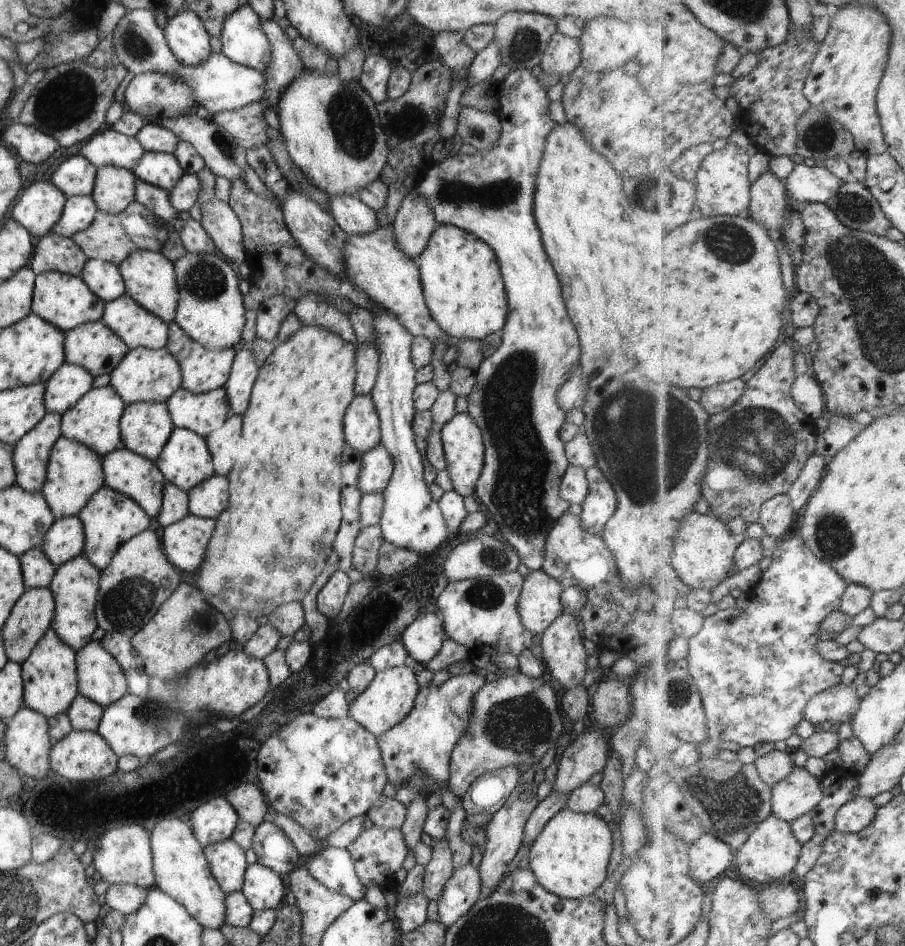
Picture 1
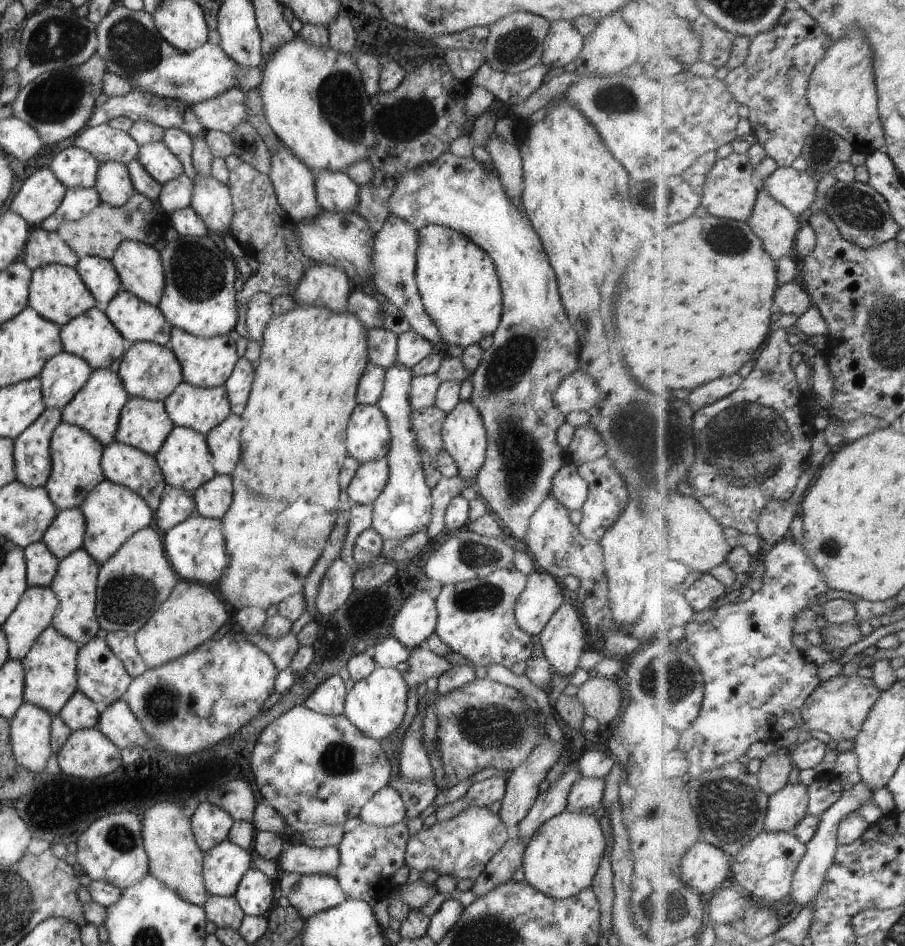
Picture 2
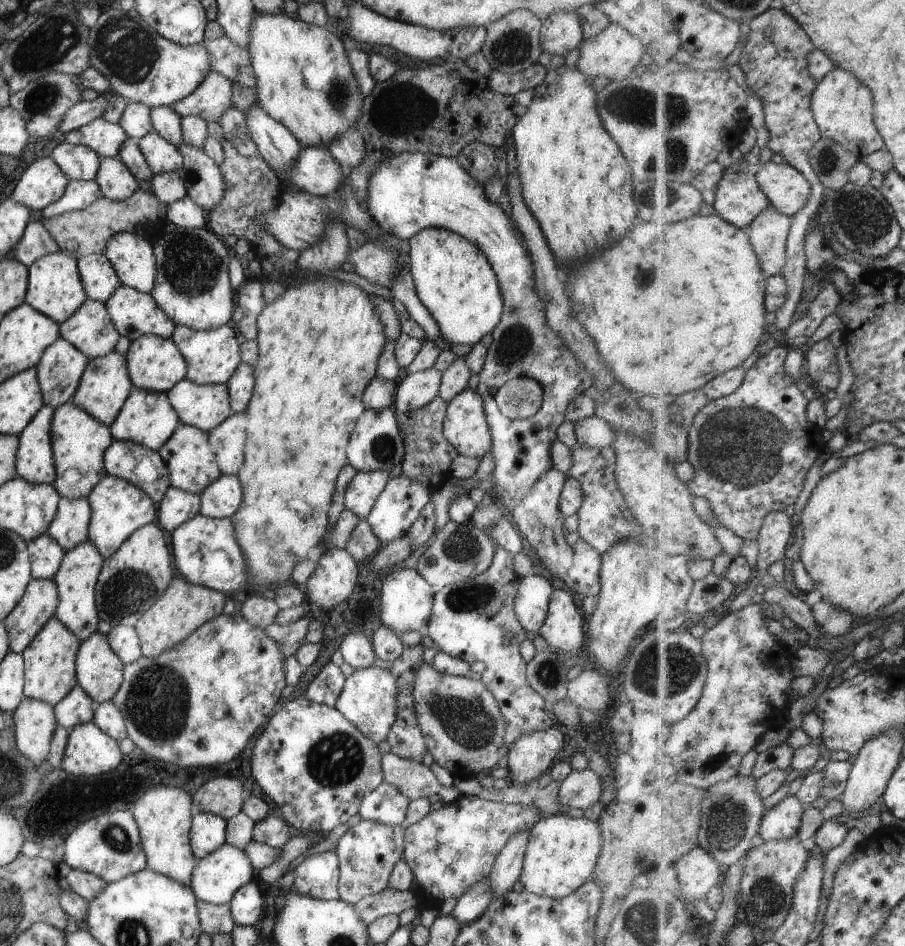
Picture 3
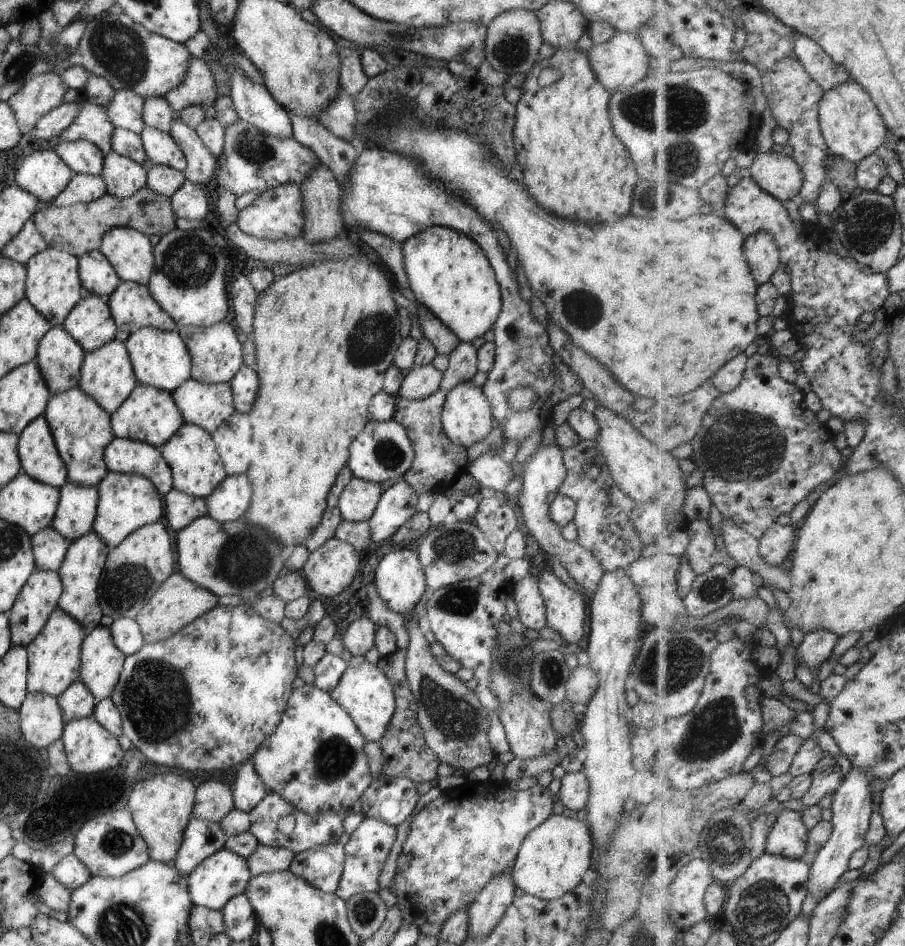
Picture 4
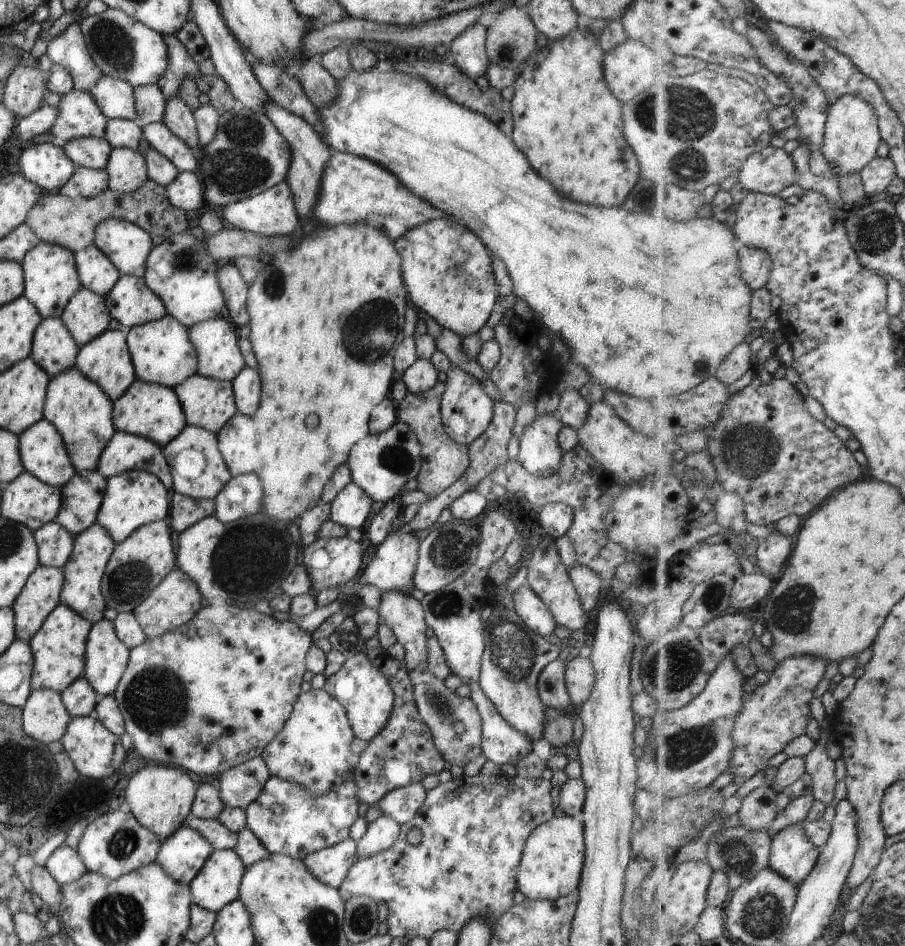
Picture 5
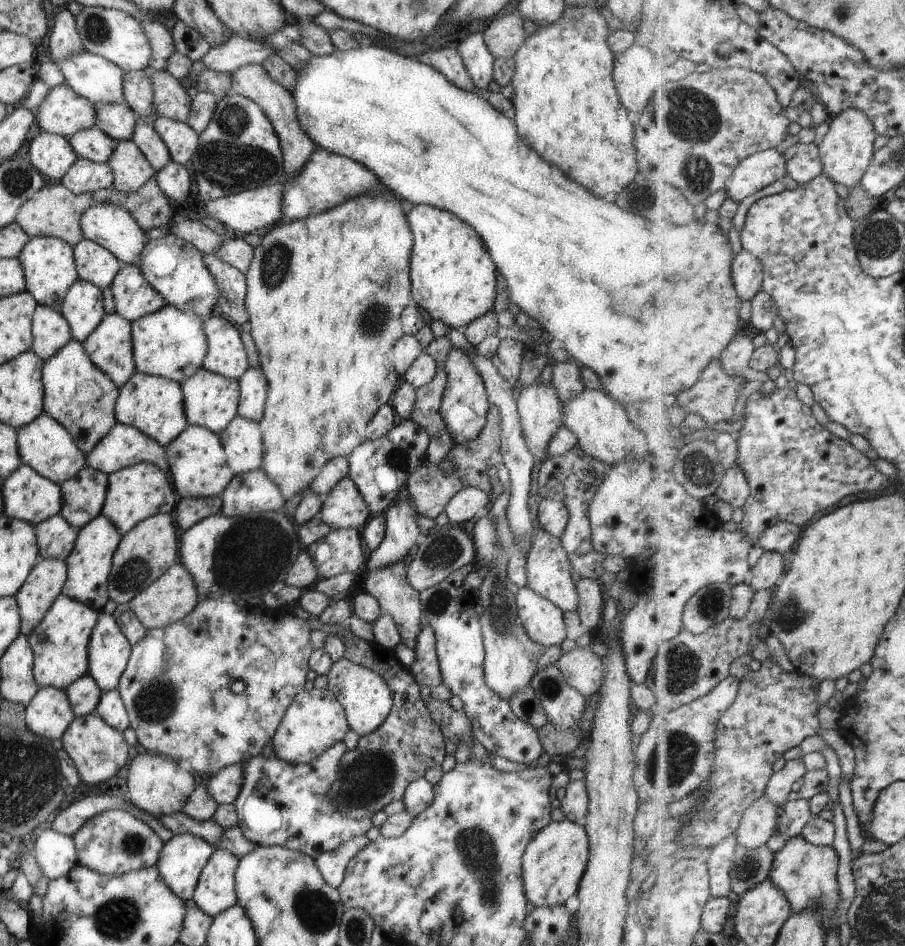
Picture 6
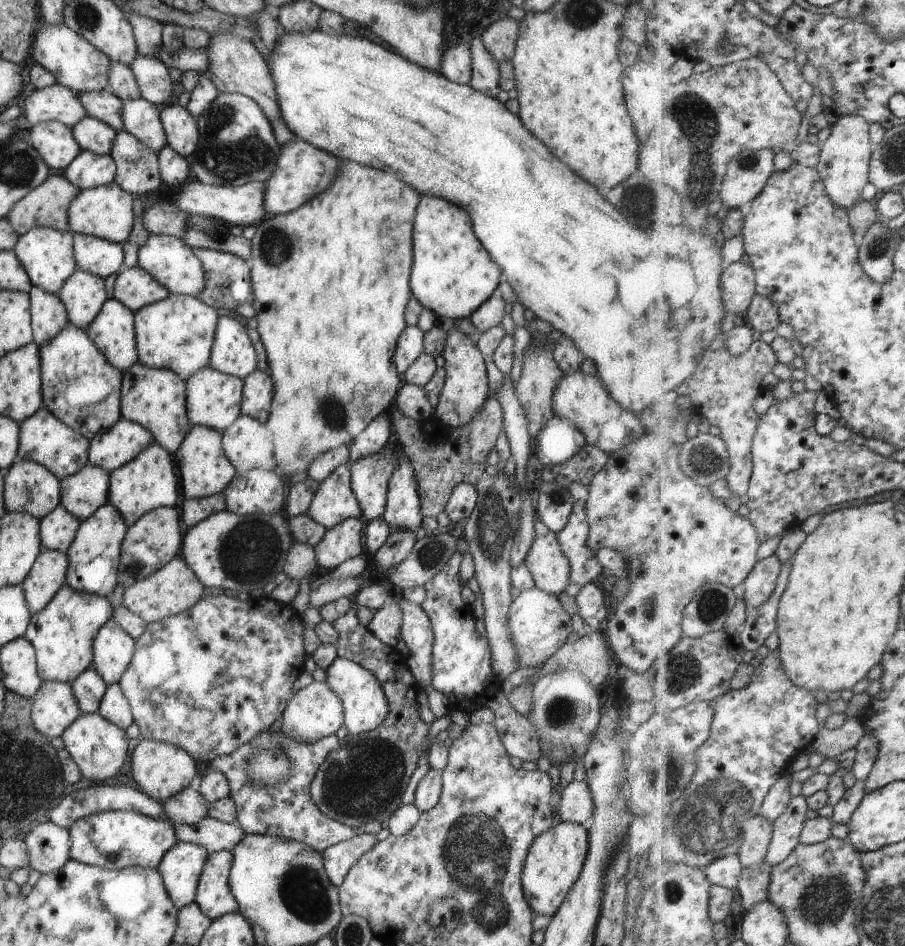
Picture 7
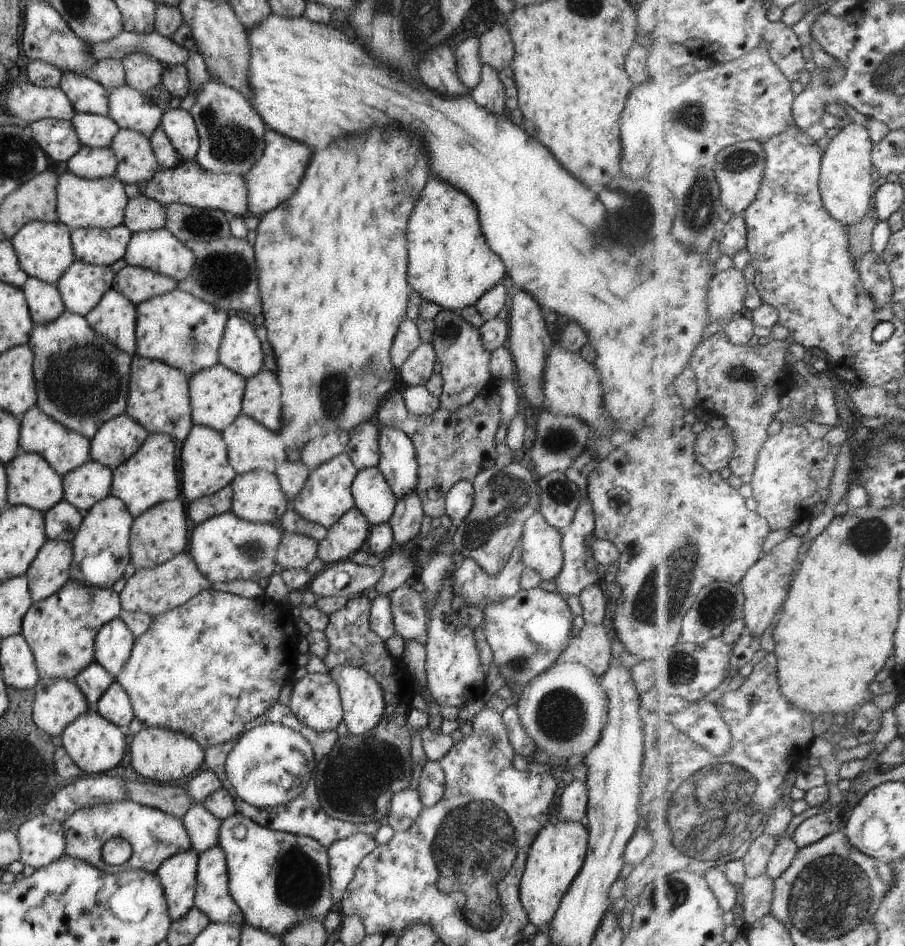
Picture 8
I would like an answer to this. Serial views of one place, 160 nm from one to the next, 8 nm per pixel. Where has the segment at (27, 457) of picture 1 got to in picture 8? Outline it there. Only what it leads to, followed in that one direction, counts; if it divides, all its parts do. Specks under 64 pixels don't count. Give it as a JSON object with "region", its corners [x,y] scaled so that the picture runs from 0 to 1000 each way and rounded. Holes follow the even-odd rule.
{"region":[[[39,428],[32,431],[28,438],[24,438],[21,443],[21,477],[46,482],[54,489],[54,493],[67,503],[98,485],[99,464],[90,461],[86,457],[72,452],[49,436],[45,436]]]}

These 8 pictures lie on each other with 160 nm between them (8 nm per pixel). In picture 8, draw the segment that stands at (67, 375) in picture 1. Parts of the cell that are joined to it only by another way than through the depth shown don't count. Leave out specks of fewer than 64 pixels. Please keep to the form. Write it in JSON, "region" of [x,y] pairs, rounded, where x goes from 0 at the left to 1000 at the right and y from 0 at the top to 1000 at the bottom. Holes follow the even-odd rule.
{"region":[[[30,293],[22,305],[25,308],[38,345],[61,338],[65,331],[72,328],[62,301],[48,298],[39,293]]]}

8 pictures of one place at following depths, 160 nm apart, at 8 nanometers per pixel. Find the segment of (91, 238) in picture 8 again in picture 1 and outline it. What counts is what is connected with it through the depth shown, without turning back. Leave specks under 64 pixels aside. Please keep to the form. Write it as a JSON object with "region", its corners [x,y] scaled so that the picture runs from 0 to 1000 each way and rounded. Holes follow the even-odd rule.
{"region":[[[96,274],[88,288],[94,302],[115,320],[137,310],[137,298],[131,284],[109,274]]]}

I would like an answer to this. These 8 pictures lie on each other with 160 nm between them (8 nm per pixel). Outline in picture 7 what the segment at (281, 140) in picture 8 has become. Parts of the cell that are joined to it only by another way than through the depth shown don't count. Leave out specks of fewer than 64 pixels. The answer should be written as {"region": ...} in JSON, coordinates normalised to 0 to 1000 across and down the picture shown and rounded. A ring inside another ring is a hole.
{"region":[[[325,146],[318,153],[309,154],[308,165],[298,185],[292,190],[292,223],[297,226],[315,226],[337,216],[344,207],[357,203],[370,188],[375,169],[361,161],[346,156],[344,152]]]}

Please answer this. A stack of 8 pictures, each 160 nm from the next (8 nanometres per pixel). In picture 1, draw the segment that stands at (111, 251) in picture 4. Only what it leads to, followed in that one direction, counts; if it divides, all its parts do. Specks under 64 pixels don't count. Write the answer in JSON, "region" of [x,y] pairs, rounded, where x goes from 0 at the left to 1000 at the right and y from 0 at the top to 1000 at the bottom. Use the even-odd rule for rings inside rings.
{"region":[[[148,264],[130,279],[129,283],[137,298],[137,309],[156,326],[175,334],[185,342],[192,338],[197,313],[190,277],[177,266]]]}

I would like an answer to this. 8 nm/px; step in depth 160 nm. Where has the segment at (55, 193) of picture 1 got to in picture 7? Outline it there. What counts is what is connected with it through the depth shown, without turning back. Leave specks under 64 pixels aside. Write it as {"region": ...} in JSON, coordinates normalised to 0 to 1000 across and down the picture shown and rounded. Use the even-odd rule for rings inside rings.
{"region":[[[63,128],[38,131],[32,138],[33,151],[59,180],[70,180],[88,160],[80,137]]]}

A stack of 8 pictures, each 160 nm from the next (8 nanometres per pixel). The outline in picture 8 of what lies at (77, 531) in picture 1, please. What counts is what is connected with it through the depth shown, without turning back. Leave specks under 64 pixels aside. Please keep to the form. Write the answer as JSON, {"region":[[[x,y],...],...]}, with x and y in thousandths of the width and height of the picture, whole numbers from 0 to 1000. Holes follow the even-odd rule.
{"region":[[[96,485],[69,505],[70,527],[91,542],[122,522],[124,496]]]}

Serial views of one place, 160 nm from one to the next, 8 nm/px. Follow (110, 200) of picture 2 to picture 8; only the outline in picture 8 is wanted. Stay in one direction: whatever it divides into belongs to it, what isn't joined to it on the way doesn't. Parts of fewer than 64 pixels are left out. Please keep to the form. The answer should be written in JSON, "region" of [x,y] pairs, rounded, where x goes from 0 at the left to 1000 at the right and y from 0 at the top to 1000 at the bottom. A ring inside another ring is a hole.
{"region":[[[130,136],[119,154],[127,164],[125,186],[134,195],[160,195],[176,178],[165,147],[145,136]]]}

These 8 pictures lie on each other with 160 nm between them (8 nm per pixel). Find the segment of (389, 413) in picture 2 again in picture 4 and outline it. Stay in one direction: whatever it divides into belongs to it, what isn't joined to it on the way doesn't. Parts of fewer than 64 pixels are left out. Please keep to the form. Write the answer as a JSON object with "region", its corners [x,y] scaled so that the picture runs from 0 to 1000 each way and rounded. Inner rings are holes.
{"region":[[[444,506],[420,523],[419,531],[406,551],[411,576],[424,574],[428,569],[433,568],[439,558],[460,543],[462,524]]]}

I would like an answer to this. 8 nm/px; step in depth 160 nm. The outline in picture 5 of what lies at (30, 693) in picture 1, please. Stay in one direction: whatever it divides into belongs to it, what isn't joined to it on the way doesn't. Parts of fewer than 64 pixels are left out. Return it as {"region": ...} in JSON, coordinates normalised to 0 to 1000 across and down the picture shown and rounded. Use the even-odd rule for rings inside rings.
{"region":[[[64,637],[48,660],[31,678],[36,703],[33,729],[55,728],[67,733],[78,721],[92,716],[94,678],[102,659],[77,645],[72,638]]]}

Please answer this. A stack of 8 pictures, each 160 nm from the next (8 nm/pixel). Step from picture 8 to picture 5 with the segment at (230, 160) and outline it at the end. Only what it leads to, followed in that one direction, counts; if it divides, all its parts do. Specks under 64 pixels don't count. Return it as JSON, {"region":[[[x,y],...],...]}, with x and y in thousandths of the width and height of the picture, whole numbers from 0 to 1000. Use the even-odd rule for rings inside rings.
{"region":[[[264,106],[240,125],[238,146],[223,155],[222,167],[213,184],[221,190],[224,211],[231,218],[244,218],[270,211],[315,191],[322,169],[320,156],[304,133],[288,118],[269,114]]]}

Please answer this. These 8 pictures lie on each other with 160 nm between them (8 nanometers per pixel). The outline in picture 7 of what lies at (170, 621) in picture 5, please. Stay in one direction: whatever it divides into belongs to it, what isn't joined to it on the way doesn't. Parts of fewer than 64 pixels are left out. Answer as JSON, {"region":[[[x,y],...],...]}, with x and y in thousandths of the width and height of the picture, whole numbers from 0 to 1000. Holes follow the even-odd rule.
{"region":[[[196,586],[171,605],[138,621],[135,640],[161,659],[168,659],[211,643],[224,630],[224,621],[201,588]]]}

